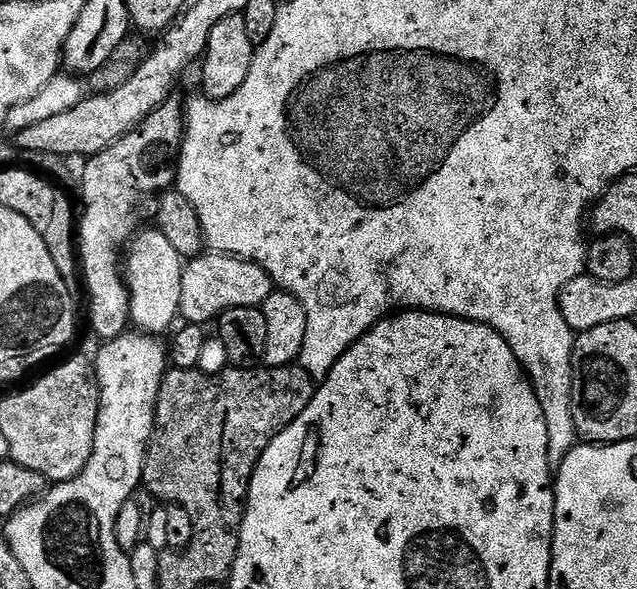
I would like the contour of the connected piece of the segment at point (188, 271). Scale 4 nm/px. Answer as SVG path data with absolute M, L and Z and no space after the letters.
M207 251L198 257L190 258L183 266L179 311L184 322L206 326L207 321L214 322L233 307L253 307L254 309L262 307L265 299L269 299L269 295L276 292L276 289L277 286L271 276L256 261L246 261L244 257L231 257L228 253Z

